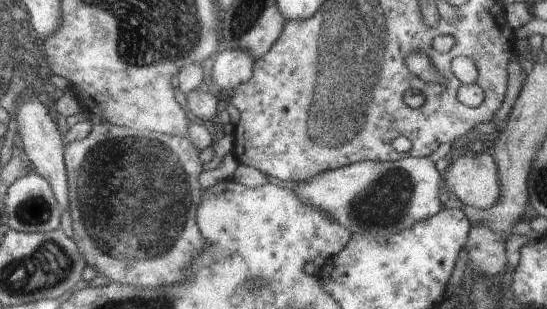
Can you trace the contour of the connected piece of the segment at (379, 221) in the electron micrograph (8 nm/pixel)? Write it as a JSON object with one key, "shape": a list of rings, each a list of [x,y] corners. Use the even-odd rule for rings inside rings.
{"shape":[[[410,156],[391,162],[363,160],[352,162],[334,171],[323,171],[303,182],[298,182],[295,194],[306,206],[312,206],[330,215],[335,222],[347,228],[351,235],[368,231],[378,232],[389,238],[394,232],[409,230],[415,224],[434,217],[442,209],[438,198],[442,188],[443,177],[436,170],[435,163],[428,156]]]}

